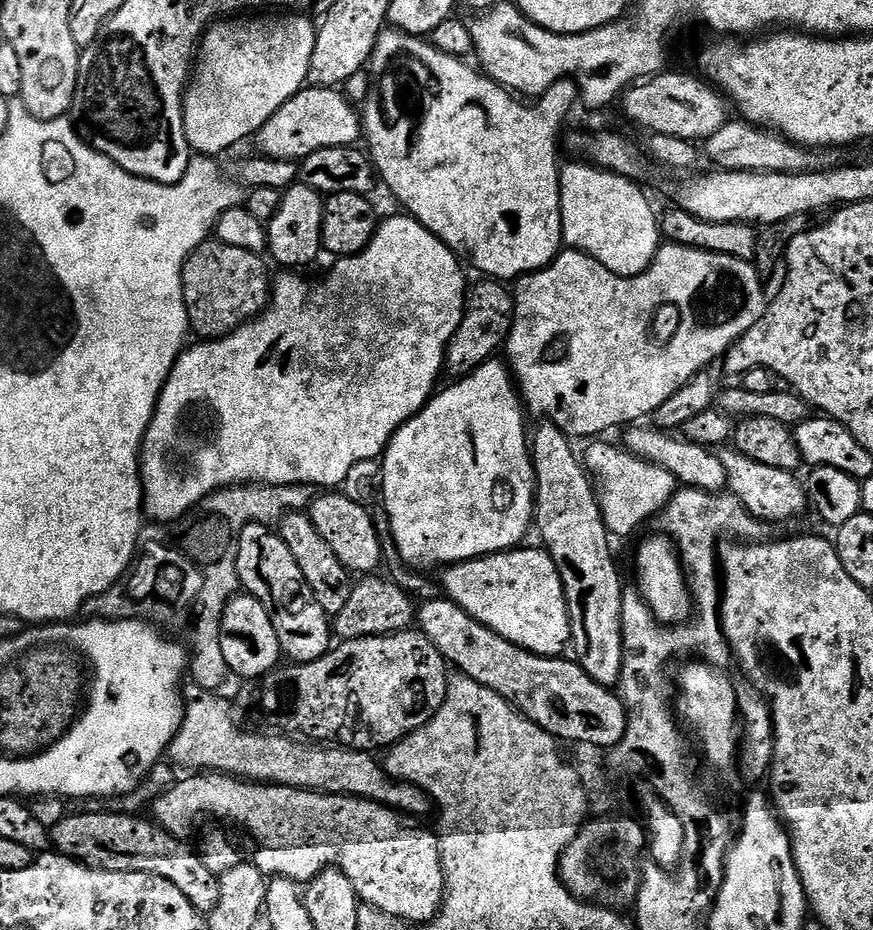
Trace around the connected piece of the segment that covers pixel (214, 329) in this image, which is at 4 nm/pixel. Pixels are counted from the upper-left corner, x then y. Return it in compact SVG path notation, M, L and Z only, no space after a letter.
M205 242L193 250L184 264L184 305L191 331L200 335L197 337L219 340L220 337L235 332L249 320L256 319L268 307L270 276L268 280L268 268L263 259L265 260L263 255L219 242Z

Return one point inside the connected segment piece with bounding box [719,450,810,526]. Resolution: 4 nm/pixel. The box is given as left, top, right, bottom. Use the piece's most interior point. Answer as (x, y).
(774, 496)

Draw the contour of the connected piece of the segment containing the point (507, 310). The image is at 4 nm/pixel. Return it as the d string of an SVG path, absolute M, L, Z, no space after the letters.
M492 278L481 279L481 284L476 284L467 289L464 302L464 314L460 317L460 325L455 334L450 338L448 349L444 351L444 367L447 375L459 378L468 375L487 360L493 359L496 352L508 343L508 335L512 329L512 318L516 314L517 305L514 296L507 292L503 283Z

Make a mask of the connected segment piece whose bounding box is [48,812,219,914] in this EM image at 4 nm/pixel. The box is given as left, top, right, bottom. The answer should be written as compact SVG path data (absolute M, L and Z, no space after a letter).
M72 814L49 829L49 841L59 855L70 857L88 868L110 870L112 873L150 873L164 878L178 889L186 900L202 914L210 913L217 904L217 875L197 855L178 852L156 852L156 842L165 840L163 829L151 821L138 820L126 814Z

